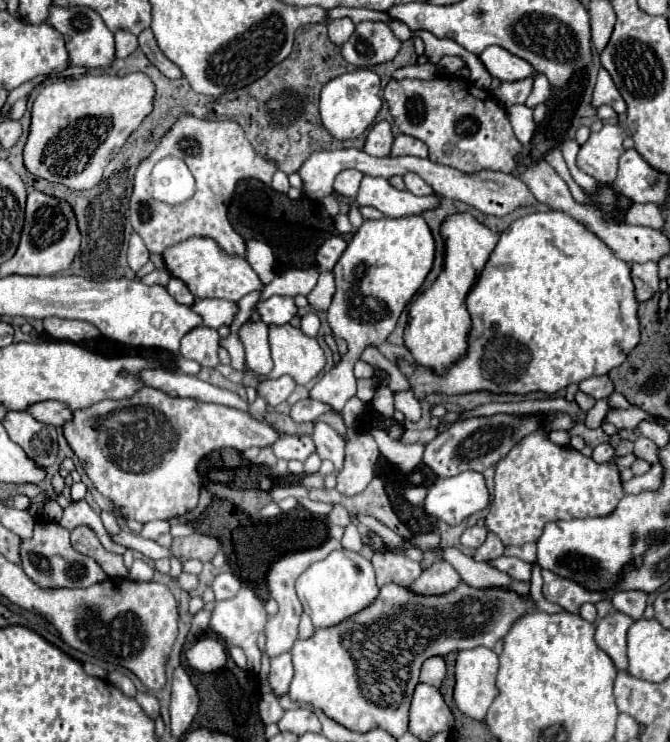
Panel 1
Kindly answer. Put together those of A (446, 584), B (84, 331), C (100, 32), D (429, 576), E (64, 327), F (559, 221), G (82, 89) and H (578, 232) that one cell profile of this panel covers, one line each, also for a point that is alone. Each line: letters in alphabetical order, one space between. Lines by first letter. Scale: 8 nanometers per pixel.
A D
B E
C
F H
G

